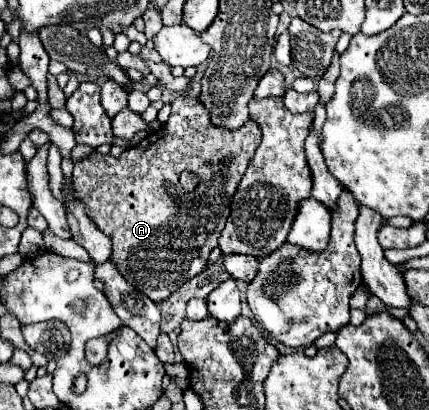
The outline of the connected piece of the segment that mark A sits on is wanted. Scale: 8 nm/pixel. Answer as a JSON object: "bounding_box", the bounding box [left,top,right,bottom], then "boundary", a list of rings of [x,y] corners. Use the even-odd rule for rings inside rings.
{"bounding_box":[73,96,261,304],"boundary":[[[177,96],[171,104],[169,120],[157,132],[147,134],[137,146],[127,148],[119,158],[91,152],[77,160],[73,168],[73,194],[85,204],[85,214],[91,222],[111,238],[111,262],[121,276],[135,290],[149,296],[155,304],[161,304],[187,280],[205,270],[209,252],[217,246],[217,238],[225,228],[231,198],[259,144],[261,130],[253,120],[239,130],[225,130],[211,124],[199,100]],[[183,176],[195,176],[197,186],[185,190],[181,184]]]}

